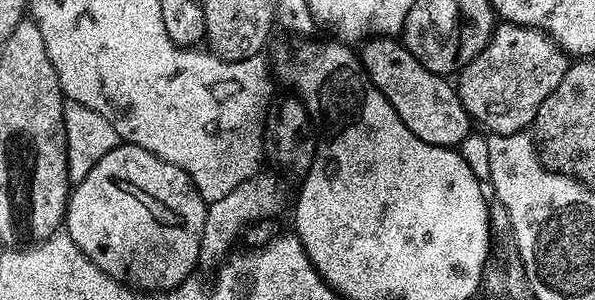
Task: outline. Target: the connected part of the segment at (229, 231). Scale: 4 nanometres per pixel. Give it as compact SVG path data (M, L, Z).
M261 173L258 177L247 178L246 181L245 178L238 180L235 188L227 195L223 195L223 199L214 201L208 206L201 236L201 261L220 262L226 256L224 253L232 247L237 232L241 233L243 227L262 219L277 219L288 205L290 208L291 189L289 193L289 185L283 178L273 178L269 173Z

